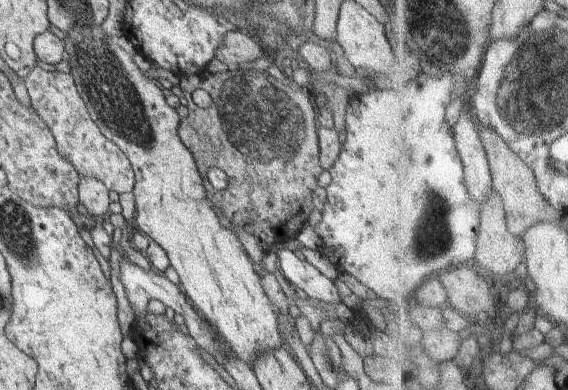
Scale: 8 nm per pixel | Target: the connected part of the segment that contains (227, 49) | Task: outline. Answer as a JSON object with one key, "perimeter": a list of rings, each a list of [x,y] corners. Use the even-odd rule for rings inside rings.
{"perimeter":[[[240,30],[225,34],[224,41],[216,49],[217,59],[228,67],[249,63],[263,57],[263,50],[252,32],[246,34]]]}

